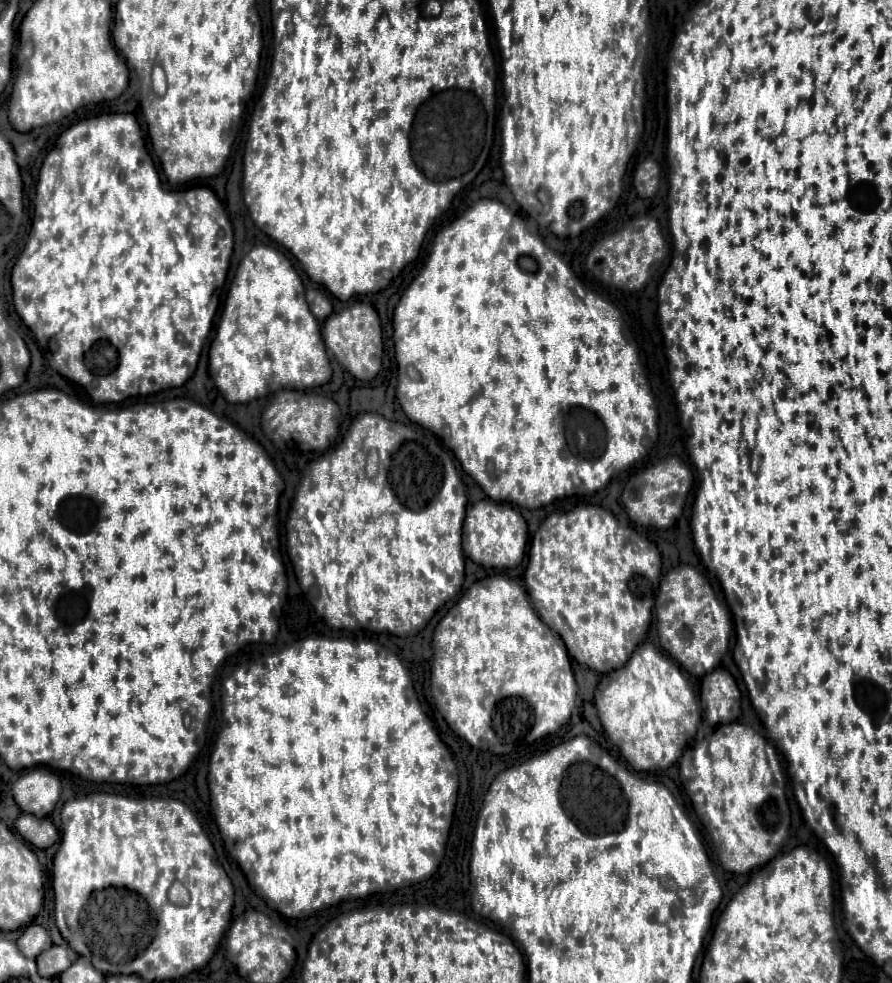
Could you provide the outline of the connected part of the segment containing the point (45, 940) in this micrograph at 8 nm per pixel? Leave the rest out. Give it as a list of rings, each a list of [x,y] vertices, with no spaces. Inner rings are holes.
[[[31,923],[29,927],[25,927],[23,935],[17,939],[17,947],[19,951],[29,957],[29,959],[35,959],[41,951],[49,949],[53,943],[51,943],[51,937],[47,933],[47,929],[43,929],[41,925],[35,925]]]

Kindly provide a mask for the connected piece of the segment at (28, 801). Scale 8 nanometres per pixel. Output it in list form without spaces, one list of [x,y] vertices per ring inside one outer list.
[[[35,767],[25,773],[13,785],[15,803],[25,811],[37,817],[47,817],[61,795],[59,777],[47,767]]]

